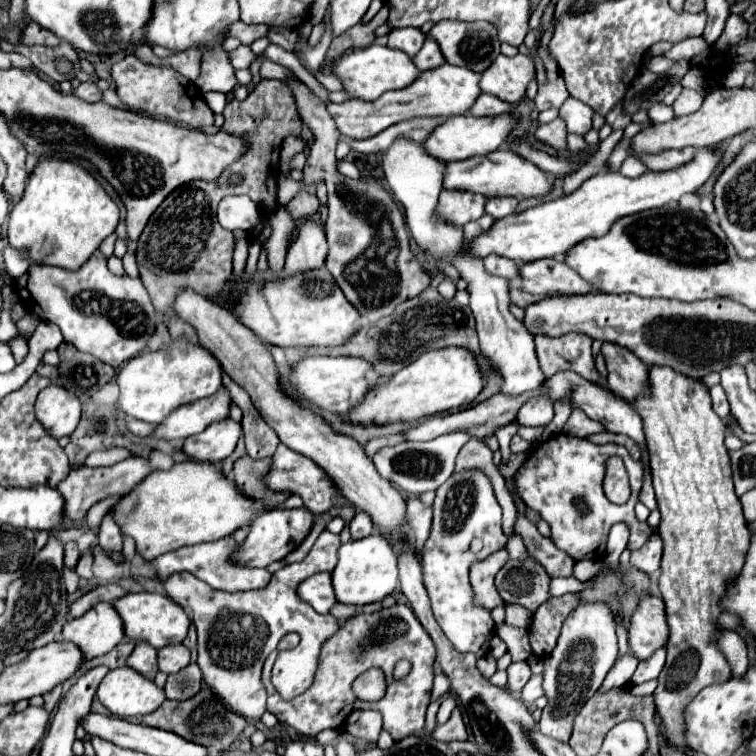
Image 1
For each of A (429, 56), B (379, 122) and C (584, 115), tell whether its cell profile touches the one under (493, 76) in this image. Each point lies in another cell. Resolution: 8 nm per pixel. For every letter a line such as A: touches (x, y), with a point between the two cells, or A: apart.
A: apart
B: touches (479, 83)
C: apart

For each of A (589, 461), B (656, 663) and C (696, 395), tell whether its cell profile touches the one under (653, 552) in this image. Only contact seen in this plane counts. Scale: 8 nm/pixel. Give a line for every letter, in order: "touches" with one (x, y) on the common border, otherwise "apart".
A: touches (644, 543)
B: apart
C: touches (662, 553)

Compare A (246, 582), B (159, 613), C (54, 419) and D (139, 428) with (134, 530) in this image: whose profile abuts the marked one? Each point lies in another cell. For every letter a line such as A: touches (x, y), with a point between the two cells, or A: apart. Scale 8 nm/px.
A: touches (189, 545)
B: apart
C: apart
D: apart

